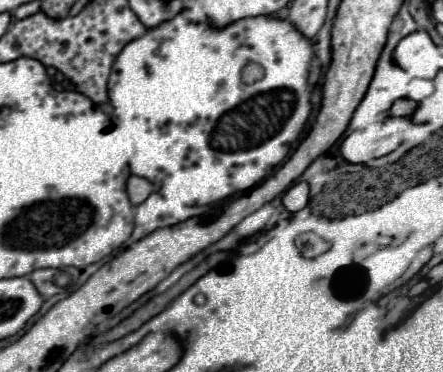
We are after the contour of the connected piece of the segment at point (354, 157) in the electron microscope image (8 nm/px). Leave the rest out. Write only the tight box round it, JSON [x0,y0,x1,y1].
[341,117,411,163]

